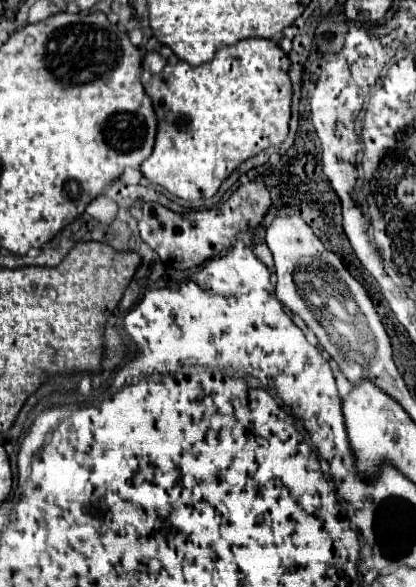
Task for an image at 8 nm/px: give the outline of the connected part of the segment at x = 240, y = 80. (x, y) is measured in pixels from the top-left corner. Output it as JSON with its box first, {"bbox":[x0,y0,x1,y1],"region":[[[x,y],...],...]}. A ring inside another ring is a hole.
{"bbox":[142,37,292,201],"region":[[[250,37],[236,45],[222,47],[212,61],[190,67],[180,61],[146,85],[146,93],[154,103],[158,117],[158,133],[152,155],[142,163],[142,173],[148,181],[162,185],[172,195],[184,201],[212,197],[226,181],[226,177],[246,159],[258,155],[270,145],[280,145],[288,135],[292,83],[288,77],[290,59],[278,43],[262,37]]]}

